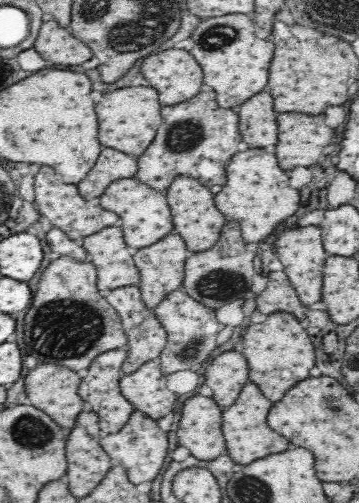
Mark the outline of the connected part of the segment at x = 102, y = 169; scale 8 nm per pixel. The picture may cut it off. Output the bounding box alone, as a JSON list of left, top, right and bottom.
[77,148,137,200]

